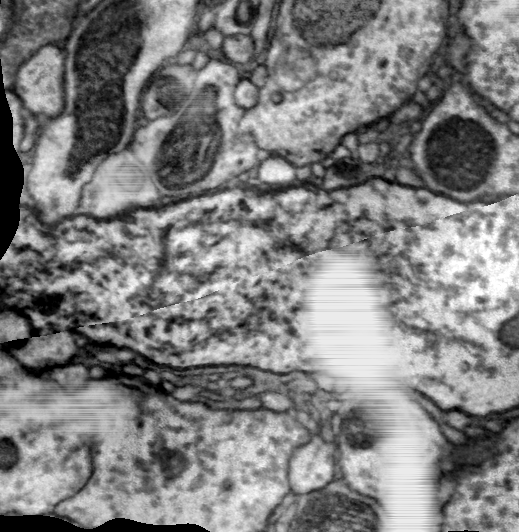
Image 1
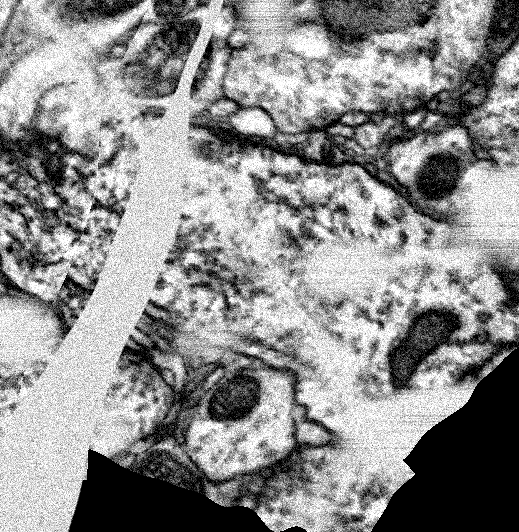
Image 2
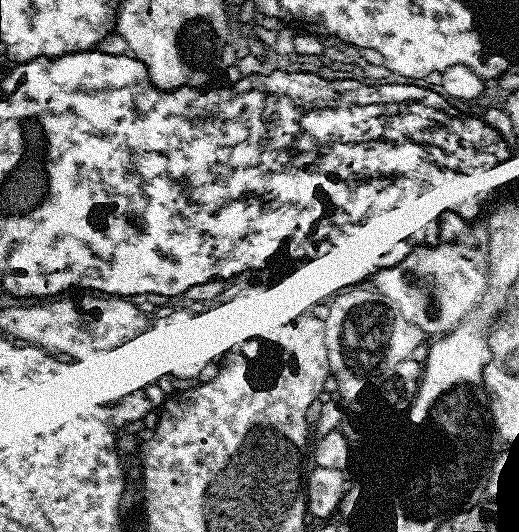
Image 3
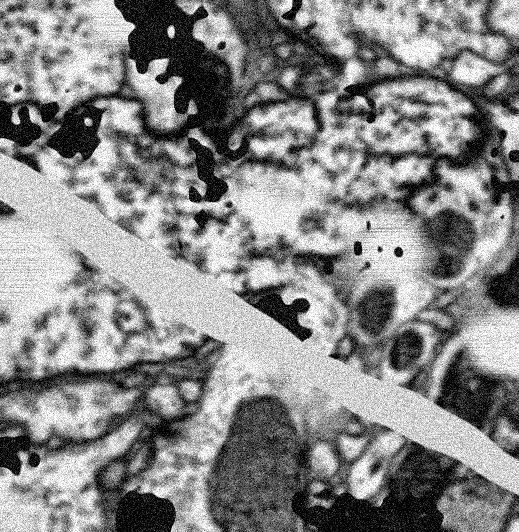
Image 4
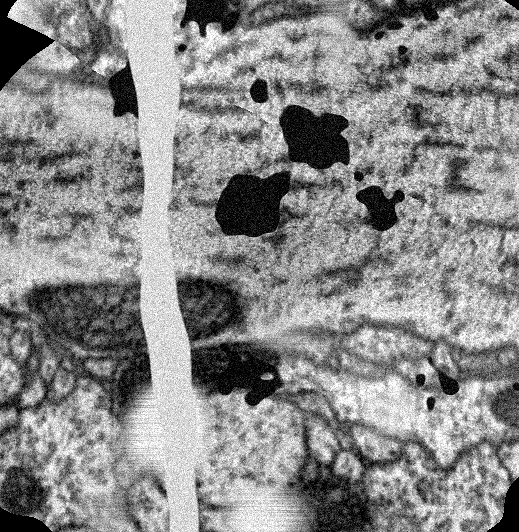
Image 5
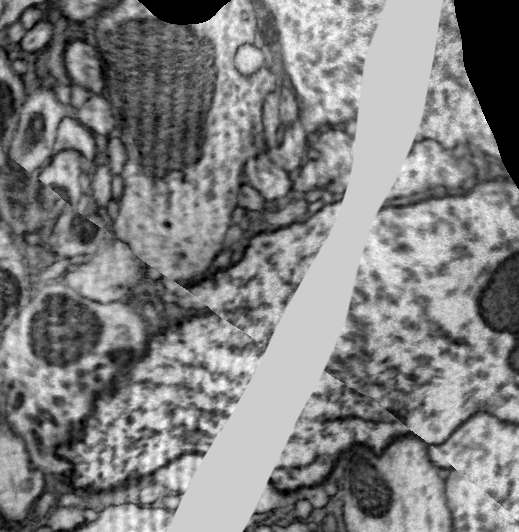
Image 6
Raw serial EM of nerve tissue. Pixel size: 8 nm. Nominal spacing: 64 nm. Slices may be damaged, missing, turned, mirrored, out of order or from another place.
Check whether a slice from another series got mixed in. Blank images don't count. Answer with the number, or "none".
5

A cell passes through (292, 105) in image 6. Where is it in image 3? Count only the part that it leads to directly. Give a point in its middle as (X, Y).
(128, 442)

